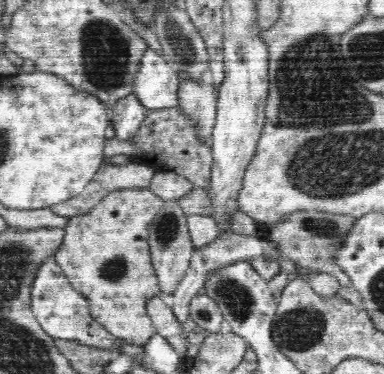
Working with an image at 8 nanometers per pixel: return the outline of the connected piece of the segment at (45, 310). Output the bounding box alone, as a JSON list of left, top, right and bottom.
[30,257,124,356]

